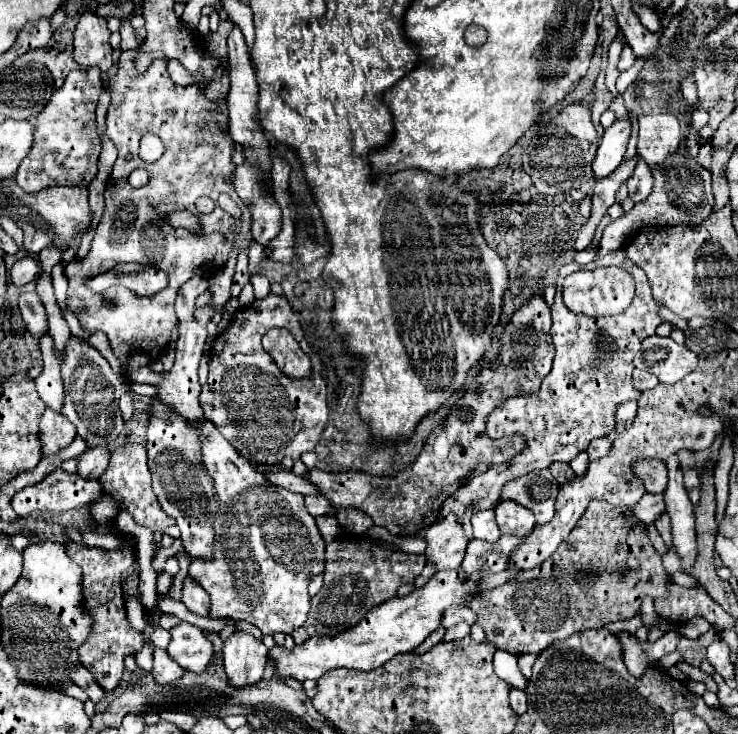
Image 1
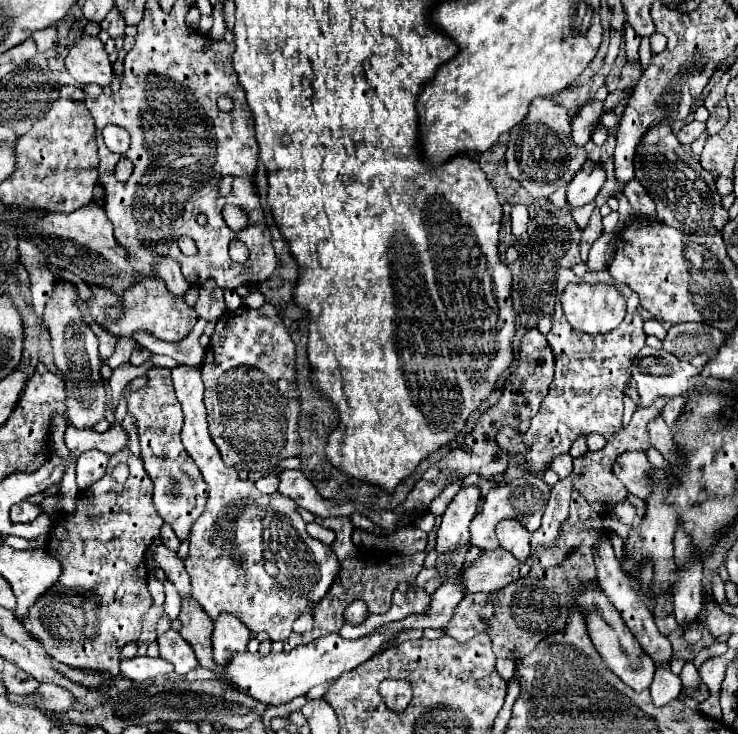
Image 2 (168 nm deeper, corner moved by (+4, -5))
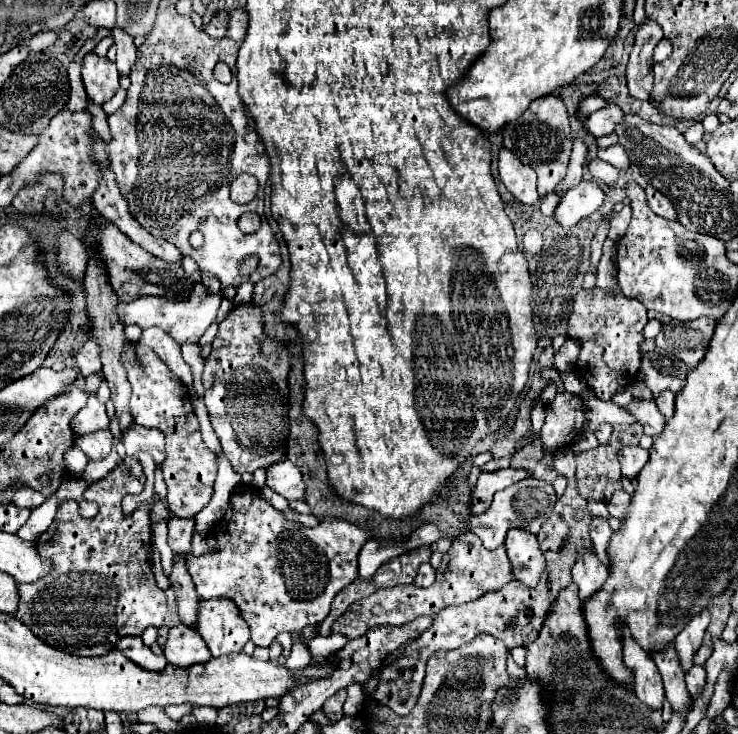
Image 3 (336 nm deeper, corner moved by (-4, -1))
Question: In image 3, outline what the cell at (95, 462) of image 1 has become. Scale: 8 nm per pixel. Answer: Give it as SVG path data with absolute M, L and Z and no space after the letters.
M93 431L89 435L83 435L77 447L89 457L89 461L101 461L111 453L113 435L111 431Z

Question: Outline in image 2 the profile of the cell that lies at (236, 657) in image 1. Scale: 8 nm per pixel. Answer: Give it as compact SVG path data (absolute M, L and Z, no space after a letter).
M221 613L213 621L213 661L225 665L235 651L245 651L251 633L231 613Z

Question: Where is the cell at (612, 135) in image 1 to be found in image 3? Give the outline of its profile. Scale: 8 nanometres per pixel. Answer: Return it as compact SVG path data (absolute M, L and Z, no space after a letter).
M581 179L579 185L569 189L561 197L561 203L559 203L557 211L555 211L555 219L563 227L575 225L581 219L589 217L593 211L597 211L601 207L603 199L605 199L605 191L603 191L603 187L599 183Z

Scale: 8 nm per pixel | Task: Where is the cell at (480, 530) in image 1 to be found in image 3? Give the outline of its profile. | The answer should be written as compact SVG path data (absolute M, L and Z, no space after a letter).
M527 477L503 491L497 491L491 507L485 513L481 513L477 517L469 517L469 529L483 541L485 549L497 549L505 543L505 533L511 527L527 529L529 533L537 535L541 525L545 523L545 519L549 519L549 511L553 511L555 501L557 501L557 495L555 495L555 489L551 483Z

